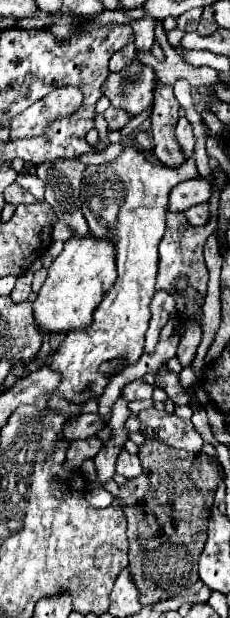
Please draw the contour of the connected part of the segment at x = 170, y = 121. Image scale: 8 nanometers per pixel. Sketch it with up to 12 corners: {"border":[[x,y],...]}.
{"border":[[157,85],[151,113],[155,157],[165,167],[185,163],[175,139],[179,103]]}

